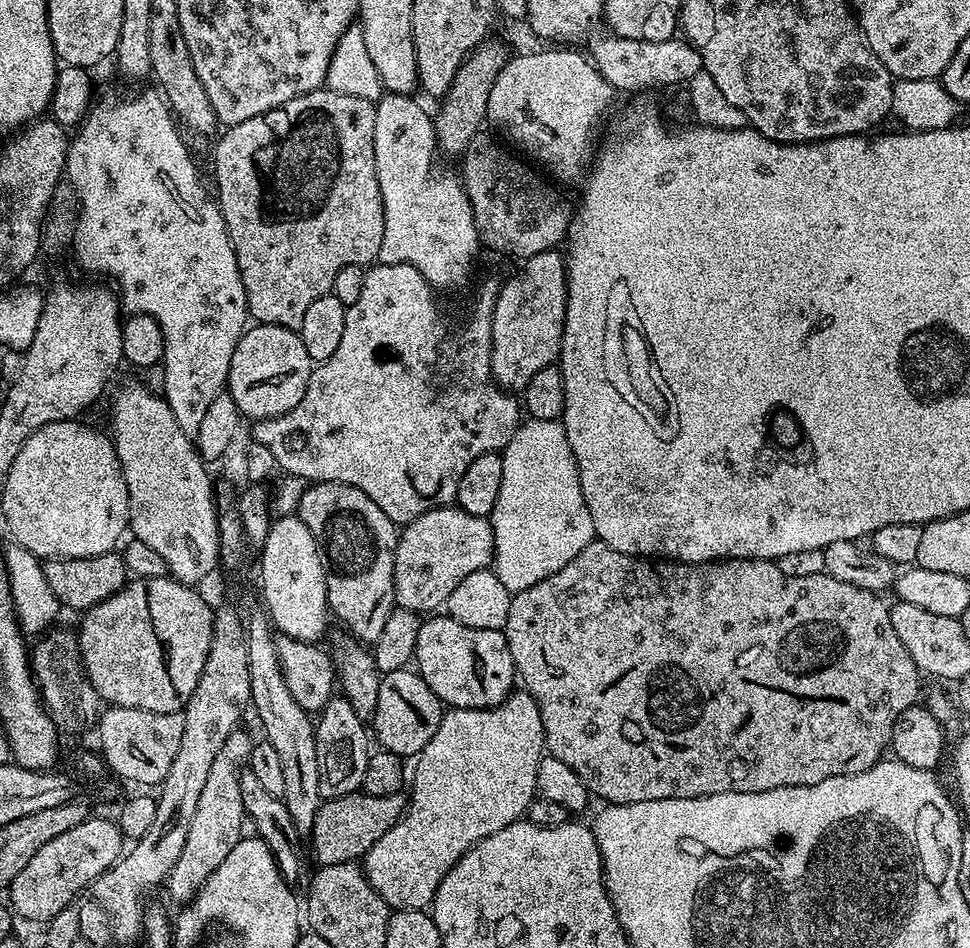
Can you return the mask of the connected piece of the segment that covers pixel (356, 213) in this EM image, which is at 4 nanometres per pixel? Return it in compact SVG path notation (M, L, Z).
M327 86L316 88L313 92L302 94L298 98L294 98L290 102L286 102L281 108L270 110L264 116L258 118L246 118L246 122L238 122L237 124L225 127L224 137L216 144L216 192L214 188L214 196L220 206L220 213L224 219L224 225L228 227L228 236L232 239L232 249L236 251L236 261L238 262L238 270L242 278L242 286L246 290L246 302L248 303L248 315L256 324L273 324L274 326L282 326L283 328L291 328L298 330L302 326L302 318L306 318L306 310L313 302L318 302L318 298L329 295L334 286L334 278L338 274L338 270L342 270L342 266L347 264L371 265L373 261L380 256L380 247L383 238L383 202L379 192L378 174L375 168L375 152L374 152L374 118L376 105L366 98L354 98L354 94L338 94L333 88Z

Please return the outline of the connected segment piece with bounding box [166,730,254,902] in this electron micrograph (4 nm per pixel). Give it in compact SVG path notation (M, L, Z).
M237 730L226 738L222 750L214 758L214 766L210 766L210 775L206 777L206 787L198 798L198 810L194 810L194 822L190 822L190 834L186 834L186 846L182 846L182 854L178 854L178 862L170 870L166 881L166 889L179 902L187 902L195 896L201 884L218 870L218 866L226 859L226 854L234 850L234 846L242 839L240 827L246 824L246 813L242 806L242 790L238 788L241 769L236 768L249 763L249 756L254 745L253 738L243 730Z

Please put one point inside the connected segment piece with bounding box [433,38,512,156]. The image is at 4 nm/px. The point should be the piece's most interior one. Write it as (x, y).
(464, 107)

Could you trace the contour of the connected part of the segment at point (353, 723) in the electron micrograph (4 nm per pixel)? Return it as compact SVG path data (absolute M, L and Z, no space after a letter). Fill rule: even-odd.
M334 694L318 713L314 727L318 746L318 790L321 797L333 800L361 791L370 755L370 732L365 721L358 716L343 694Z

